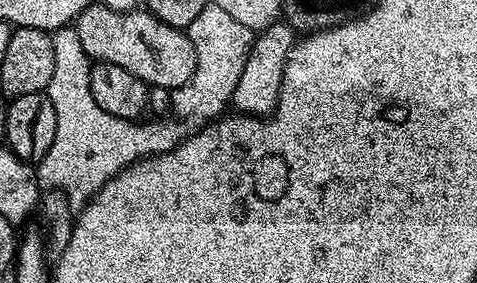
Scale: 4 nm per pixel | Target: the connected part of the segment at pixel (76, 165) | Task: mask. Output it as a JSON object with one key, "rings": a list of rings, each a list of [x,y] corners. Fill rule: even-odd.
{"rings":[[[77,27],[53,29],[52,51],[60,67],[52,70],[52,82],[48,82],[45,94],[56,110],[56,138],[52,138],[48,154],[37,161],[38,180],[43,189],[63,191],[72,208],[81,210],[129,164],[149,156],[162,156],[177,148],[186,139],[188,129],[182,124],[173,124],[170,118],[146,118],[148,120],[139,122],[116,118],[108,114],[108,110],[100,110],[96,98],[92,98],[90,68],[66,68],[66,64],[82,64],[88,60]]]}

